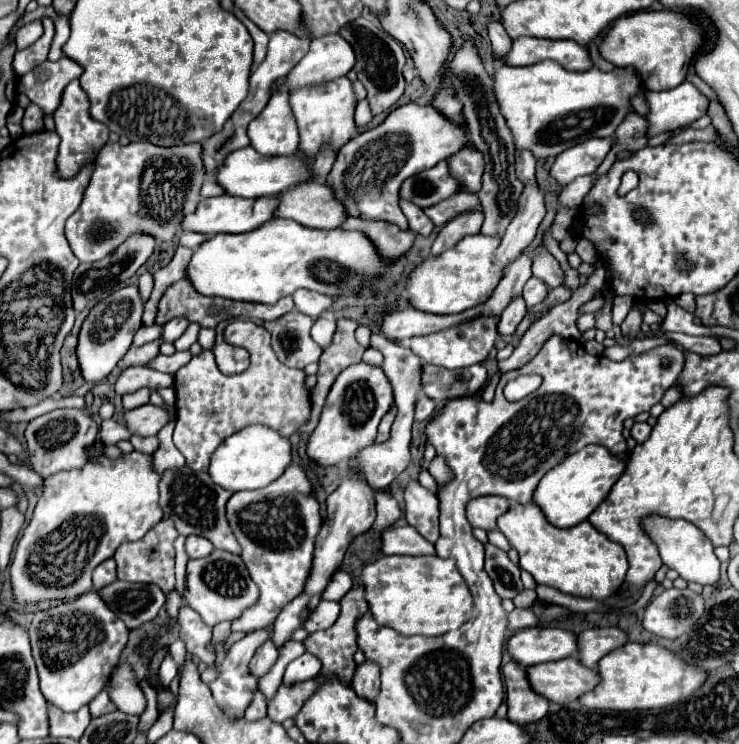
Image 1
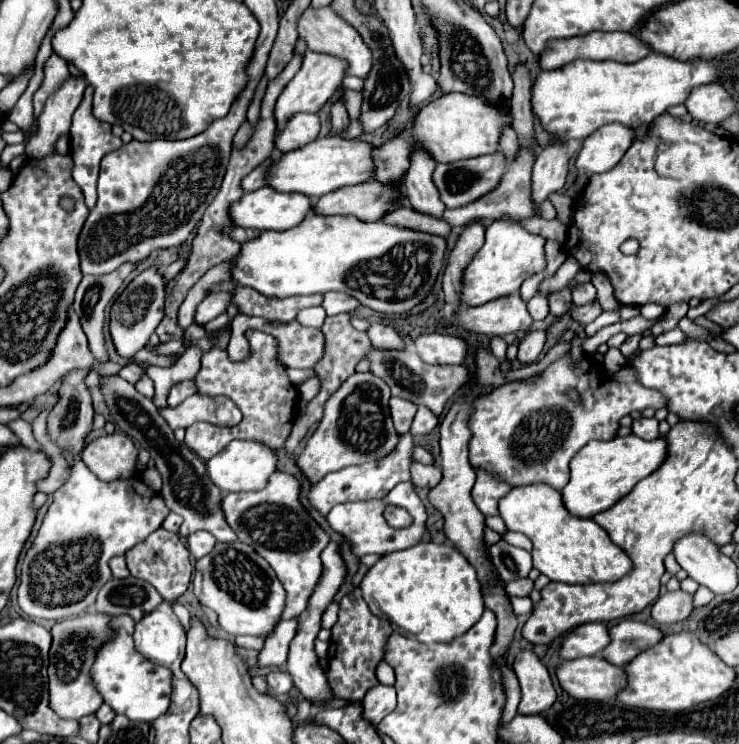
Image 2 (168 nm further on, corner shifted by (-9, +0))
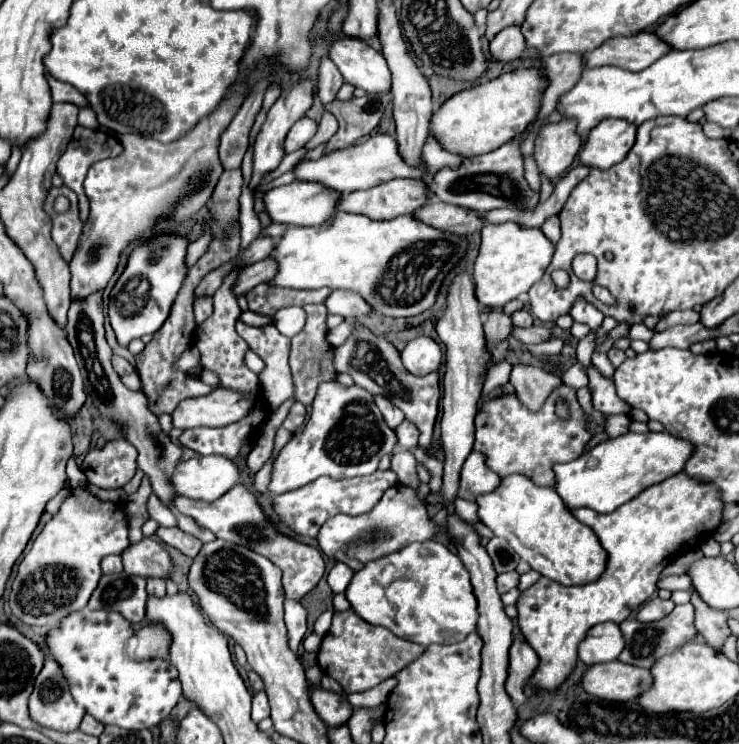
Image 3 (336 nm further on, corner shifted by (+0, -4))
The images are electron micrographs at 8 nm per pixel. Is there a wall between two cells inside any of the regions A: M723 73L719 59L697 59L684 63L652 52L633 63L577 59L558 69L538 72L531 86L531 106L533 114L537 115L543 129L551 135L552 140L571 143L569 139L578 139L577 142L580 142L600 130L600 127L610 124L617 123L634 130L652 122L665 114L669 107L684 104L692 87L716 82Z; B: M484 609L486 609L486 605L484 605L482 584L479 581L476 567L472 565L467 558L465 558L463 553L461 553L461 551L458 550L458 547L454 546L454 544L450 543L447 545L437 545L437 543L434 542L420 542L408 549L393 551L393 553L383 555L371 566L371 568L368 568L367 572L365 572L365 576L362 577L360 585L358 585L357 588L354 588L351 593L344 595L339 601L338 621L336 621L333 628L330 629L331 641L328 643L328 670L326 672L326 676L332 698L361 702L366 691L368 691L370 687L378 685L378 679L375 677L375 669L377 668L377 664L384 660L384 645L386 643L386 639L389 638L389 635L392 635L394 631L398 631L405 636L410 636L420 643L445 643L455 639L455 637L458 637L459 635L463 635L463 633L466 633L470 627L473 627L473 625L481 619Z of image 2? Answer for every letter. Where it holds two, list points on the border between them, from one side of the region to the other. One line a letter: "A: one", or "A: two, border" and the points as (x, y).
A: one
B: two, border (359, 586), (361, 596), (368, 608), (374, 614), (384, 618), (395, 630)

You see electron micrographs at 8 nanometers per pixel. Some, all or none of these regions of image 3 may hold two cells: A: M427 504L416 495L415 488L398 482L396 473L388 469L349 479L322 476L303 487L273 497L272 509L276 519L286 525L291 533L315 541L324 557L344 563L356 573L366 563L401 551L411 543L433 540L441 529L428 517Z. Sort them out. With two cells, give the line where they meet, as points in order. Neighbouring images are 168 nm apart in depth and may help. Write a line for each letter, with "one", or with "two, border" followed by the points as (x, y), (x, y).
A: two, border (397, 482), (366, 512), (330, 516), (321, 525), (315, 540)

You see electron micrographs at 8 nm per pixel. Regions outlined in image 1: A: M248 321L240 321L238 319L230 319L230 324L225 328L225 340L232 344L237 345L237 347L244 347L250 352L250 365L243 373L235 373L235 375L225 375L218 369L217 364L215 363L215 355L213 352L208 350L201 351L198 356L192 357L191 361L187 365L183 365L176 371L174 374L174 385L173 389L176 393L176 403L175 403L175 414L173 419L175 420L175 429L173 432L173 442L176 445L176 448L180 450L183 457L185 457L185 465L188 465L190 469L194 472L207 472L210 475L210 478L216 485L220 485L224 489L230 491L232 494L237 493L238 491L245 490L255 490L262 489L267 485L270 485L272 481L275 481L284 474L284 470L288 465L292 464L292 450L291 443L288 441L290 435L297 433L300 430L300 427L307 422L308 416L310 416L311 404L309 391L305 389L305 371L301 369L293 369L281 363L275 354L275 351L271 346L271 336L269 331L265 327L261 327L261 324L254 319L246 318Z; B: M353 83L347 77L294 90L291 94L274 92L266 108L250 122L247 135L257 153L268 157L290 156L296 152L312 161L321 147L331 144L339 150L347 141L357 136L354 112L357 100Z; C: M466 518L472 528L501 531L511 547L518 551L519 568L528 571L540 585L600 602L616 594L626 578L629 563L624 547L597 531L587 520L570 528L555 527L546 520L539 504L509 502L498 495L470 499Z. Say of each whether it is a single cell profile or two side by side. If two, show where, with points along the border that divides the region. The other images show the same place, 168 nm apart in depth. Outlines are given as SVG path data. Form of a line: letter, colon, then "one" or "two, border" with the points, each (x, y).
A: two, border (287, 439), (269, 426), (249, 424), (228, 436), (213, 451), (207, 471)
B: two, border (289, 94), (288, 102), (298, 130), (299, 151)
C: two, border (510, 502), (507, 509), (496, 519), (497, 528)

